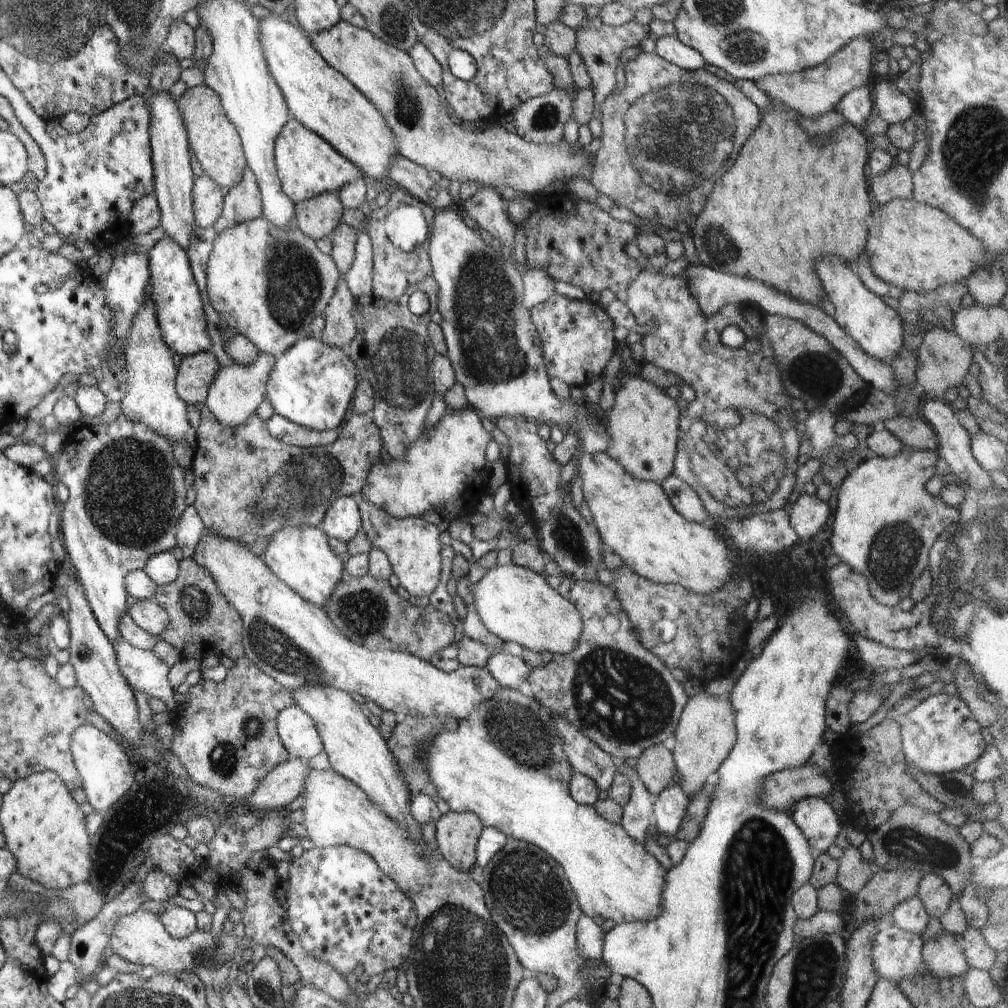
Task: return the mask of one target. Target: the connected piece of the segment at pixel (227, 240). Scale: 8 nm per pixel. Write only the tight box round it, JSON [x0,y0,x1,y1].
[204,216,340,357]

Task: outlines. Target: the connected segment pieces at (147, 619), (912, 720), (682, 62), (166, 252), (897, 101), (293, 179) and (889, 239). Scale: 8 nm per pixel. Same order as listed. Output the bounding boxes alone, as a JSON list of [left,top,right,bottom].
[[127,600,169,638],[900,692,986,774],[655,34,705,71],[147,236,212,357],[871,80,913,125],[275,116,363,203],[865,198,986,293]]

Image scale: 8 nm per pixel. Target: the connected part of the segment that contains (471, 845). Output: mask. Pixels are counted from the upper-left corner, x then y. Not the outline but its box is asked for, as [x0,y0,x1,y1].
[434,811,484,873]

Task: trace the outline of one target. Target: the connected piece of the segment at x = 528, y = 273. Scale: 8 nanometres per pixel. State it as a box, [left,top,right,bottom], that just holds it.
[522,268,556,311]

